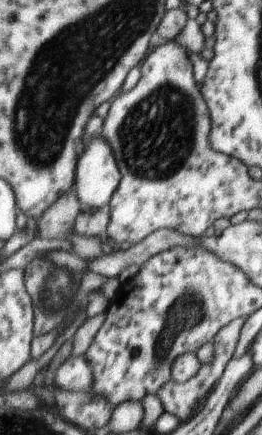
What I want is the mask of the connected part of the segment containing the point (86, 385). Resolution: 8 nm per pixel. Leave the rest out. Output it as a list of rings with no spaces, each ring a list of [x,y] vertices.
[[[85,354],[69,357],[56,371],[54,385],[61,391],[87,392],[95,383],[95,371]]]

